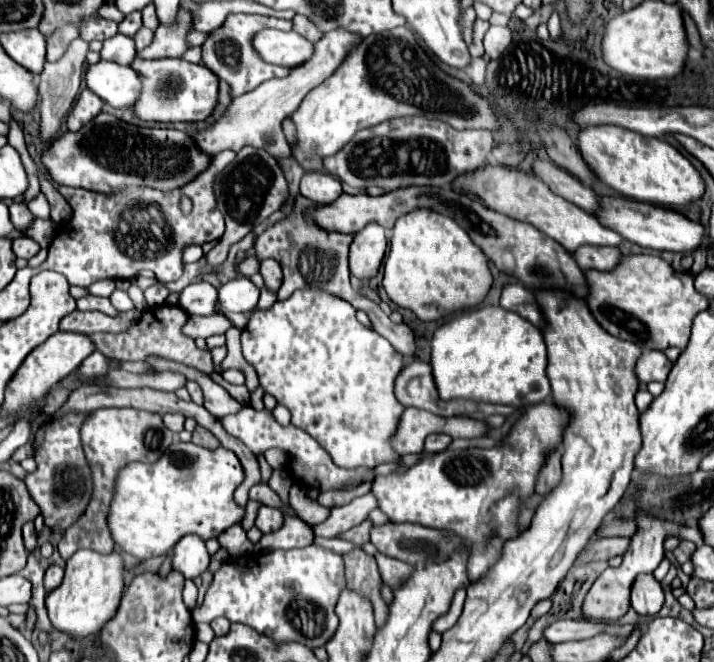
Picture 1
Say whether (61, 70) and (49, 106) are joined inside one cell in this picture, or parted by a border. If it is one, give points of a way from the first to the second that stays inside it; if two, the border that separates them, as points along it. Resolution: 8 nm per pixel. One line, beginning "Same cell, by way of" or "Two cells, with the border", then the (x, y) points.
Same cell, by way of (60, 88)

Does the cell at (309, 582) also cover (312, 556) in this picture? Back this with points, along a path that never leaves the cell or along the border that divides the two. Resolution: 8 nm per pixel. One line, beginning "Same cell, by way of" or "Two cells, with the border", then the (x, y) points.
Same cell, by way of (315, 568)

